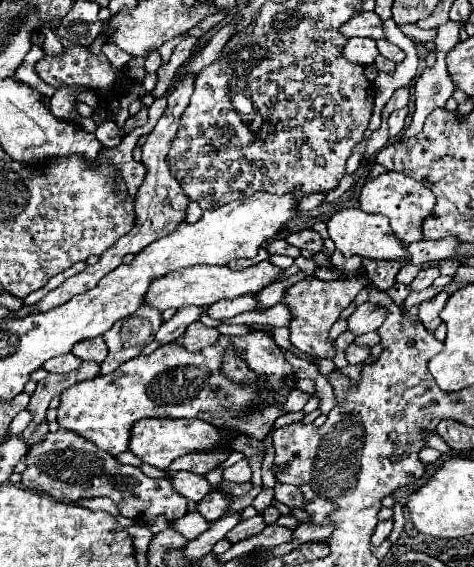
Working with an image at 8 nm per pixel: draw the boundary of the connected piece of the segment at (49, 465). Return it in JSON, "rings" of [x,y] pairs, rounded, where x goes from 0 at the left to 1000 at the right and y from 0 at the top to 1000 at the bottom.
{"rings":[[[122,757],[122,767],[101,767],[93,778],[68,785],[51,806],[55,827],[46,834],[46,855],[55,862],[97,869],[131,884],[169,884],[232,877],[253,898],[257,912],[308,922],[346,908],[354,919],[371,919],[392,908],[397,880],[363,862],[350,845],[316,845],[291,824],[257,820],[245,806],[219,799],[177,771]]]}

